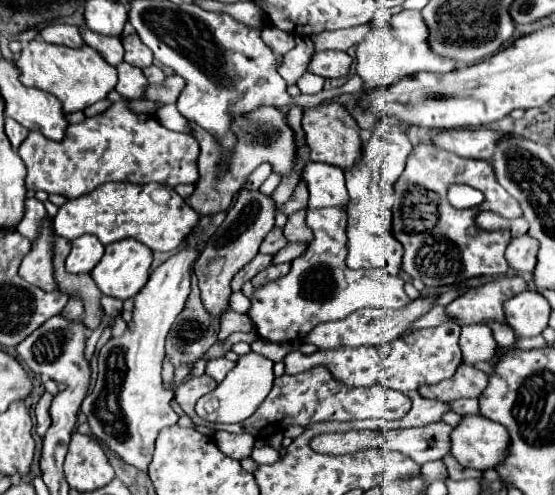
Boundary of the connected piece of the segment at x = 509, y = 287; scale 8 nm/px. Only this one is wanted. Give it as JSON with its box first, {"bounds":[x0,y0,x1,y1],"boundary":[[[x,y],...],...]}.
{"bounds":[447,276,527,324],"boundary":[[[499,276],[481,286],[469,288],[457,300],[447,306],[447,314],[457,324],[475,324],[475,322],[505,322],[503,302],[527,289],[527,282],[521,276]]]}

